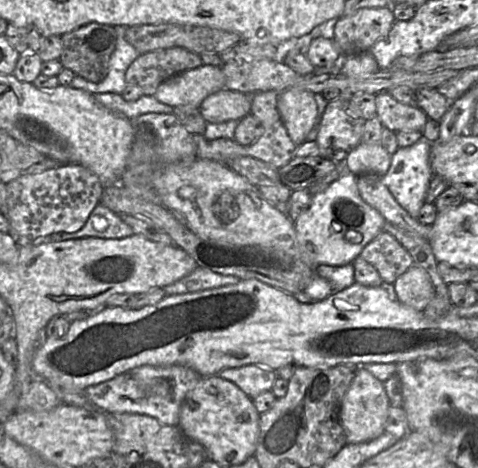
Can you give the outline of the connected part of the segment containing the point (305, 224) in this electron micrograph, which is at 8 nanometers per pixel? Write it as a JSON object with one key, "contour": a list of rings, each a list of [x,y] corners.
{"contour":[[[344,170],[338,180],[315,194],[308,208],[294,221],[302,259],[311,267],[352,264],[363,248],[383,231],[386,220],[360,196],[357,176]]]}

